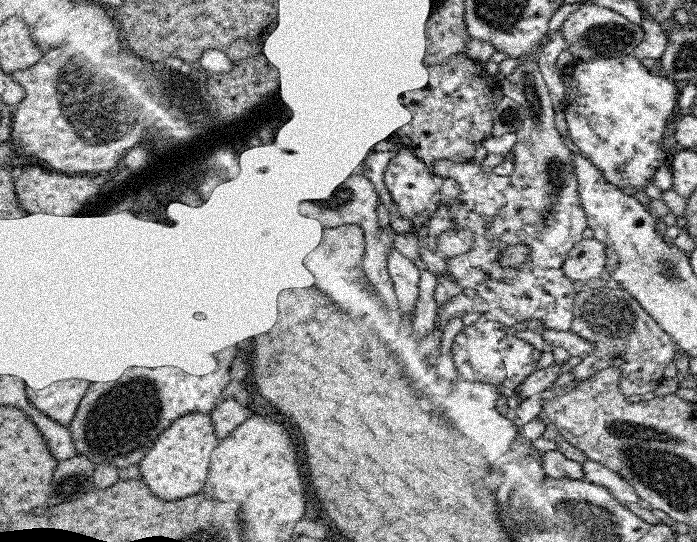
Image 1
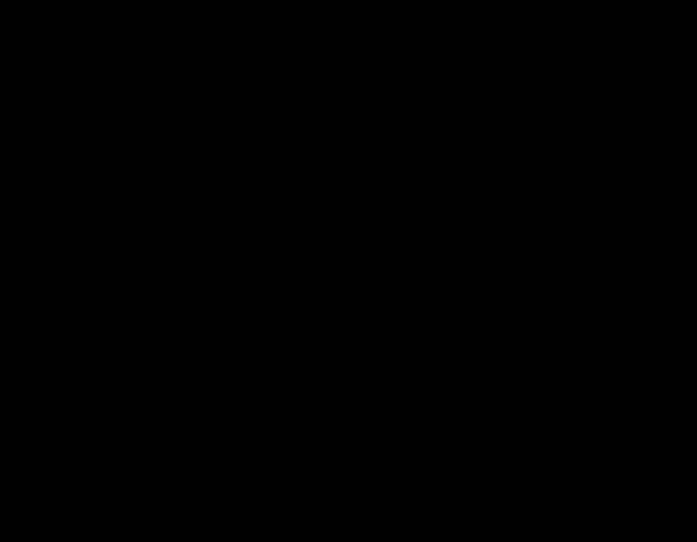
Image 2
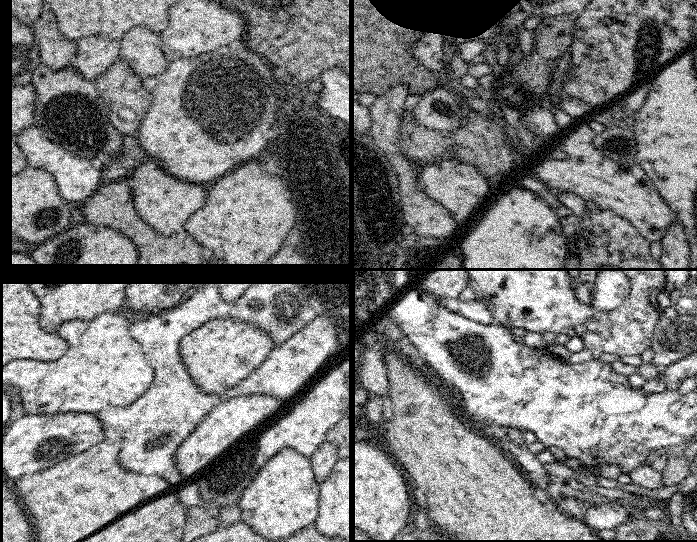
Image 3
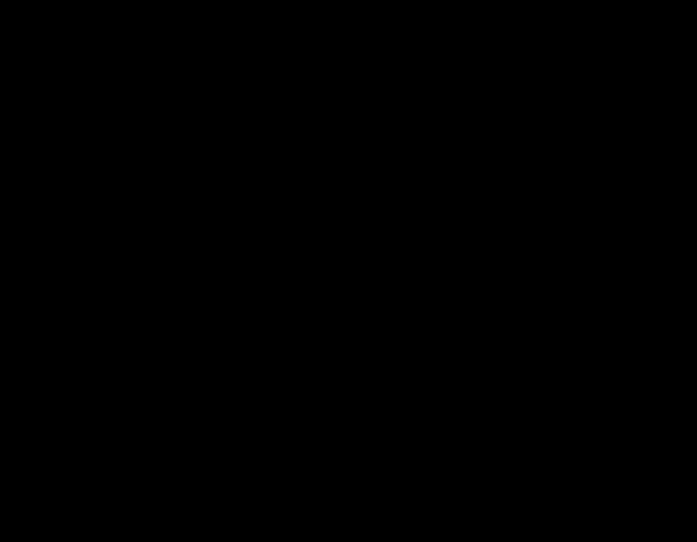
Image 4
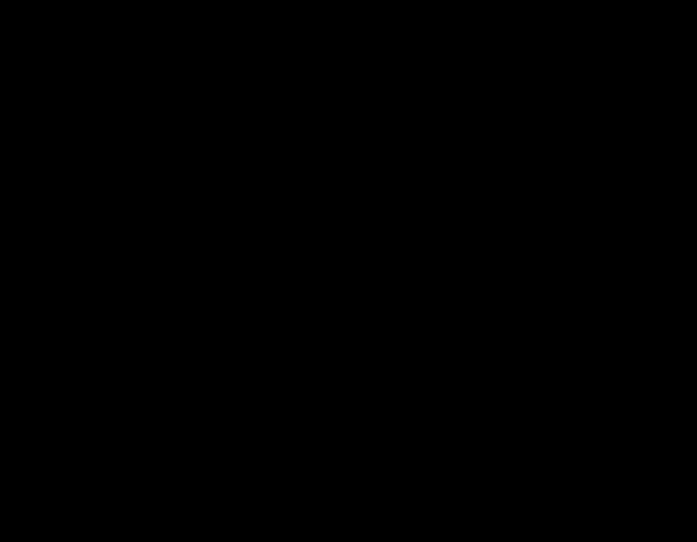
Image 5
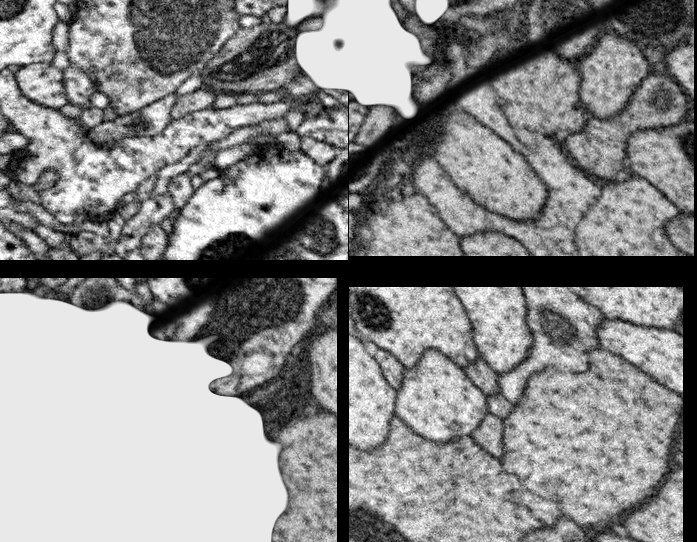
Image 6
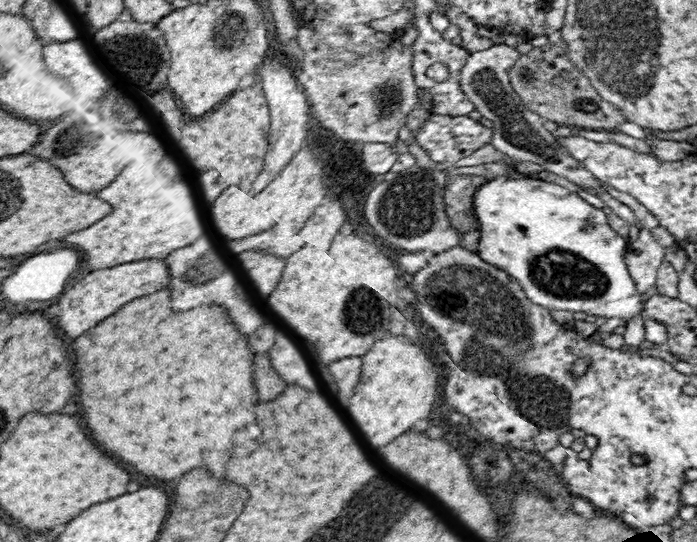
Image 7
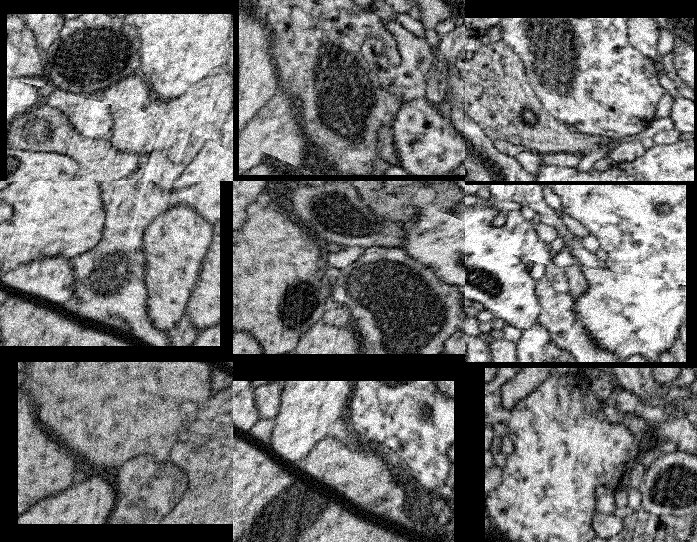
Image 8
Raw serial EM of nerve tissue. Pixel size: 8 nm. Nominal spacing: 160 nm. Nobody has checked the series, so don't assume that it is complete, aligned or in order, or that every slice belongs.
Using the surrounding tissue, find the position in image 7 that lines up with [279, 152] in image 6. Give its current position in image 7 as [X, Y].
[508, 165]

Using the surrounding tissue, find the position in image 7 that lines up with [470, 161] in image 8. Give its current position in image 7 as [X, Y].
[523, 133]

